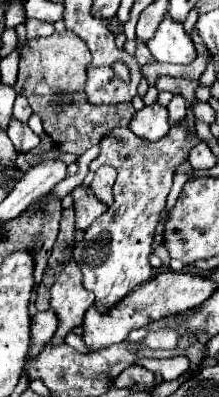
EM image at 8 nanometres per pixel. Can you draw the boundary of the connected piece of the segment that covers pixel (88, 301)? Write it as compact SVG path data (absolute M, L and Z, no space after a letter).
M74 255L66 263L58 281L50 287L50 295L52 295L50 307L56 311L60 321L52 341L62 343L64 335L72 331L72 327L82 323L84 311L94 303L94 293L90 293L82 285L82 271L80 265L74 261Z

